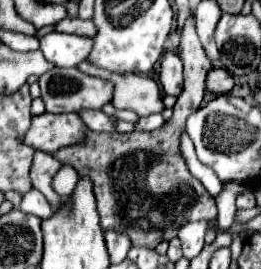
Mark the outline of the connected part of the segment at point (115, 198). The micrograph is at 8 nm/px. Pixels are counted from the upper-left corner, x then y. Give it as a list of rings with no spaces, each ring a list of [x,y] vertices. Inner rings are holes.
[[[189,17],[183,27],[179,57],[185,65],[185,85],[173,107],[173,117],[163,127],[149,133],[97,133],[87,129],[81,143],[61,147],[53,153],[61,165],[71,165],[79,177],[91,179],[103,233],[123,233],[135,247],[155,249],[161,241],[177,237],[177,231],[185,223],[217,217],[215,199],[189,173],[179,153],[179,133],[185,129],[183,123],[187,115],[201,107],[205,79],[211,69],[211,61],[203,55],[197,39],[193,17]]]

